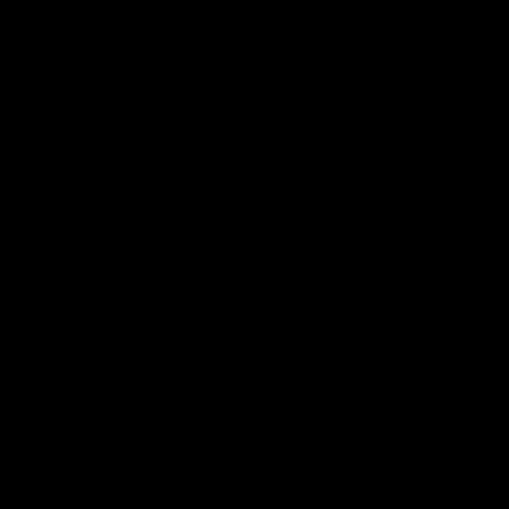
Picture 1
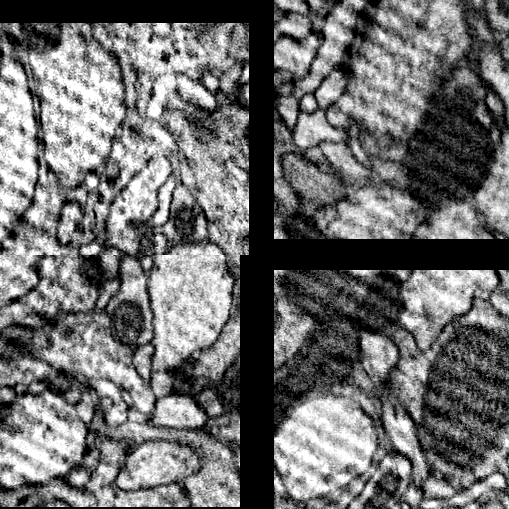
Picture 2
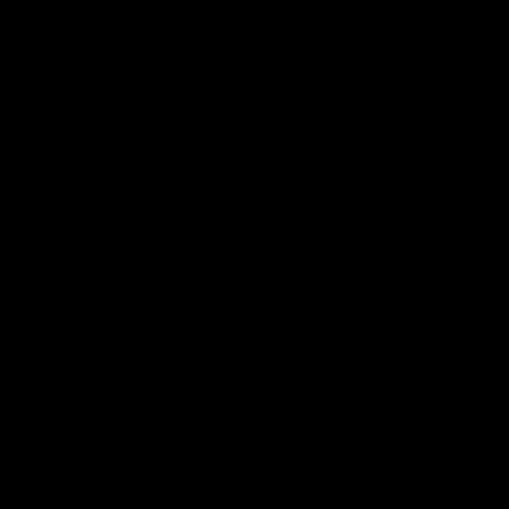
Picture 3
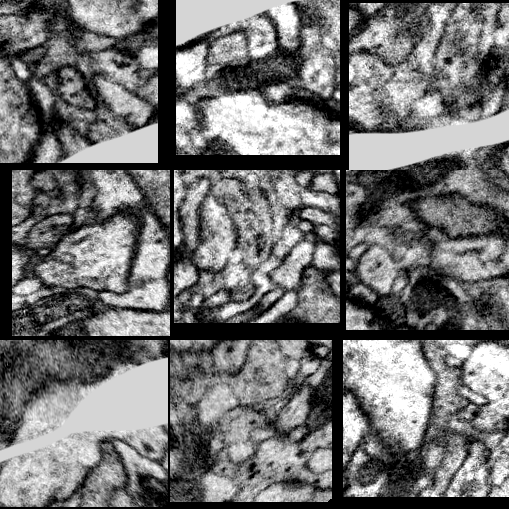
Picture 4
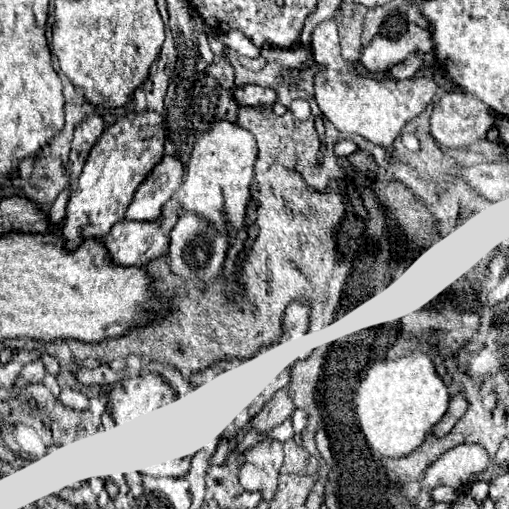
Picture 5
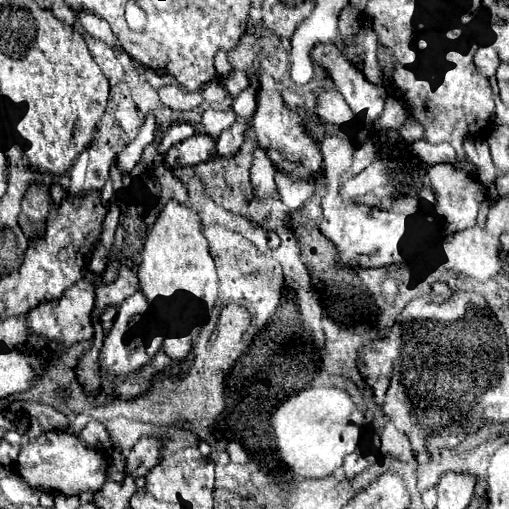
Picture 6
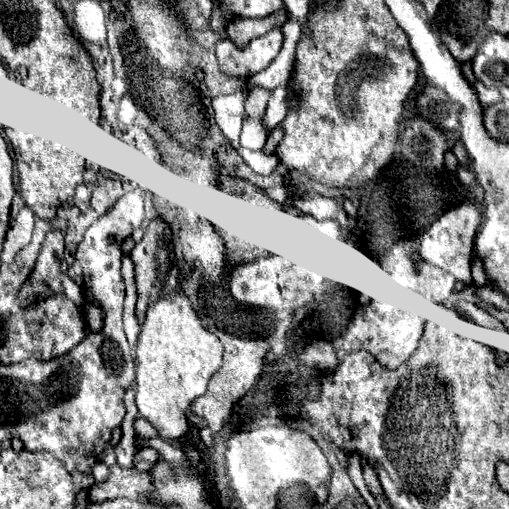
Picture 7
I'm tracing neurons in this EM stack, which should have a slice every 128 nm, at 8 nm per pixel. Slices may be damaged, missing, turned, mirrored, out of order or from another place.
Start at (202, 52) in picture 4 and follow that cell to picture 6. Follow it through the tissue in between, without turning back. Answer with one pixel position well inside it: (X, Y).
(321, 26)

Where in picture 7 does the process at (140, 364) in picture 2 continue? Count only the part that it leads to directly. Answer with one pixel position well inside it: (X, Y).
(169, 453)

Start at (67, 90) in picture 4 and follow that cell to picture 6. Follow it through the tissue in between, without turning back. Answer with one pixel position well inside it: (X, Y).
(200, 147)

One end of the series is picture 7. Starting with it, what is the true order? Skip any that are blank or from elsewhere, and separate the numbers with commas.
7, 2, 6, 5, 4

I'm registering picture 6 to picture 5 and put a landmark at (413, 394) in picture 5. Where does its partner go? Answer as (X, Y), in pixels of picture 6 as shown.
(342, 406)

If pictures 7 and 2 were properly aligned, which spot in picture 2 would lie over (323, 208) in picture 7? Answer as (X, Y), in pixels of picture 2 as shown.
(360, 192)

